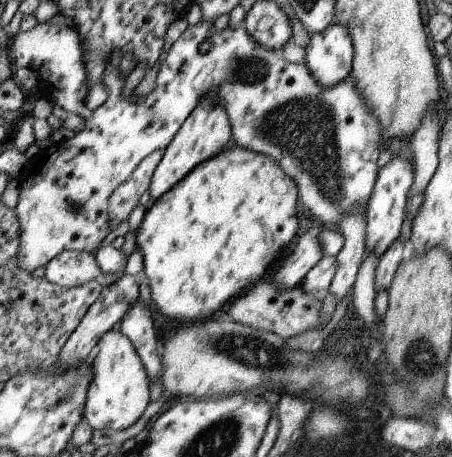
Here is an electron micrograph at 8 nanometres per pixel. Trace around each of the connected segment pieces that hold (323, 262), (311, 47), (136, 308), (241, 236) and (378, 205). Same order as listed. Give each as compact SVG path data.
M323 256L301 282L302 290L306 294L312 294L316 300L322 302L329 294L328 290L330 284L332 284L334 274L336 274L336 268L336 257Z
M330 23L326 30L310 37L305 51L306 68L322 88L332 88L350 76L354 46L346 26Z
M138 300L122 320L120 330L137 348L137 353L149 371L150 380L154 382L161 378L164 366L160 360L160 340L154 331L150 308Z
M231 144L222 150L222 153L206 160L197 166L188 176L181 182L178 182L174 189L170 189L161 198L158 198L151 208L145 212L142 222L135 225L137 248L141 250L143 255L143 270L148 276L148 284L150 284L151 300L156 303L156 308L160 310L160 314L168 316L170 320L176 322L196 322L196 320L204 320L211 318L215 312L223 312L230 304L230 300L234 300L254 286L258 280L262 280L268 272L268 268L272 264L276 264L276 260L282 256L284 248L288 248L288 244L294 240L296 232L298 232L298 214L296 214L296 202L300 191L296 188L293 178L290 178L288 172L284 170L284 166L279 161L266 156L266 154L256 154L254 150L242 148L236 144Z
M394 156L378 171L376 188L368 201L366 211L366 255L374 252L378 258L390 248L390 244L399 236L406 216L406 202L410 186L414 184L415 168L412 162L404 156Z

